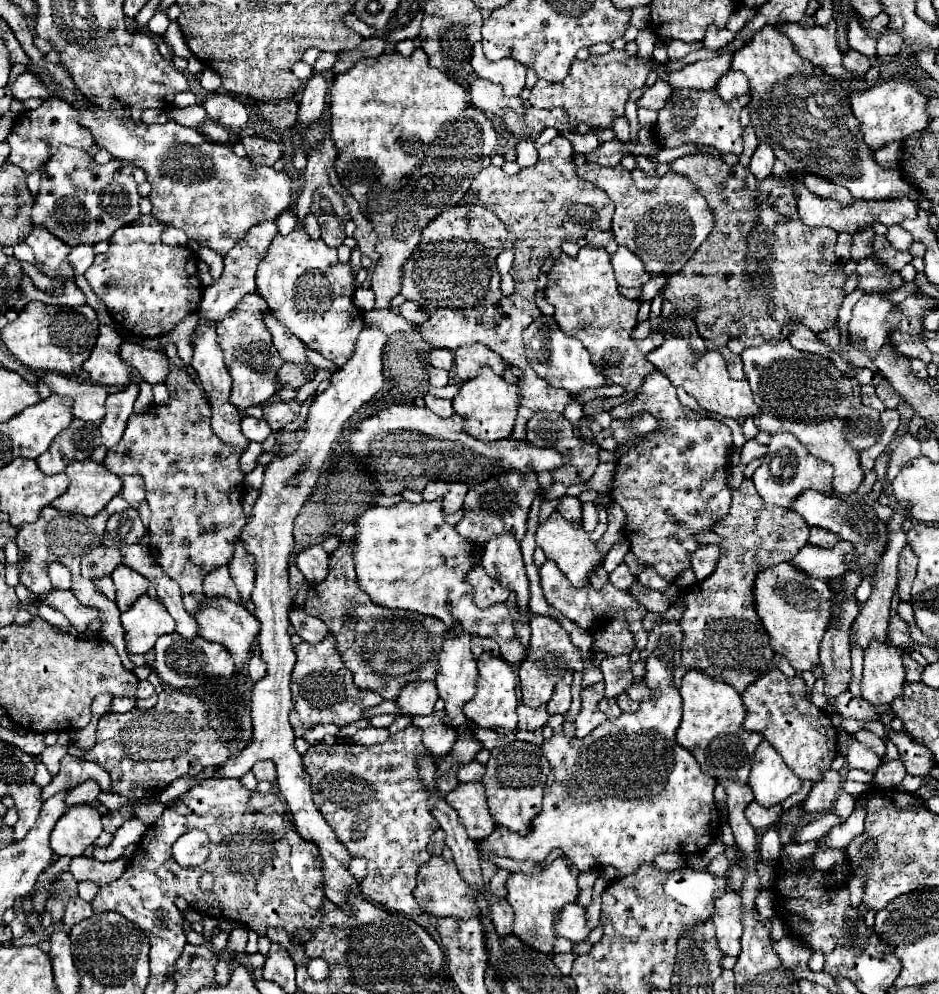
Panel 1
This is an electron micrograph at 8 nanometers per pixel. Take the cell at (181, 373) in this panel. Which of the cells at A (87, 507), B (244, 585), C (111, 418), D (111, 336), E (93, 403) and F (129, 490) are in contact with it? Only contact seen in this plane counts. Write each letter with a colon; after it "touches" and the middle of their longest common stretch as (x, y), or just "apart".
A: touches (110, 471)
B: touches (233, 552)
C: touches (123, 432)
D: apart
E: apart
F: touches (141, 480)

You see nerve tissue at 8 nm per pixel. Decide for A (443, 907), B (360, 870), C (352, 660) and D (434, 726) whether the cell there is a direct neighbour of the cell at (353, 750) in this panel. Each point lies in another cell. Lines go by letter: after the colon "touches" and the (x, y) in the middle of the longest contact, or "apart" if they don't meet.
A: touches (415, 885)
B: touches (366, 865)
C: apart
D: touches (422, 740)

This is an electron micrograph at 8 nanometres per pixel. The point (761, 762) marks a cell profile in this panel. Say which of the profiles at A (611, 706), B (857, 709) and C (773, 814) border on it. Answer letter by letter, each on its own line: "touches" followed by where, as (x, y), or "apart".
A: apart
B: apart
C: touches (765, 805)

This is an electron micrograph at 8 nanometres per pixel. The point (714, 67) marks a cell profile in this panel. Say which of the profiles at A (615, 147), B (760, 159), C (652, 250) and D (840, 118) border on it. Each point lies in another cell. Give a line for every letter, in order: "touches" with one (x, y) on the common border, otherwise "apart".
A: apart
B: apart
C: apart
D: touches (730, 60)

